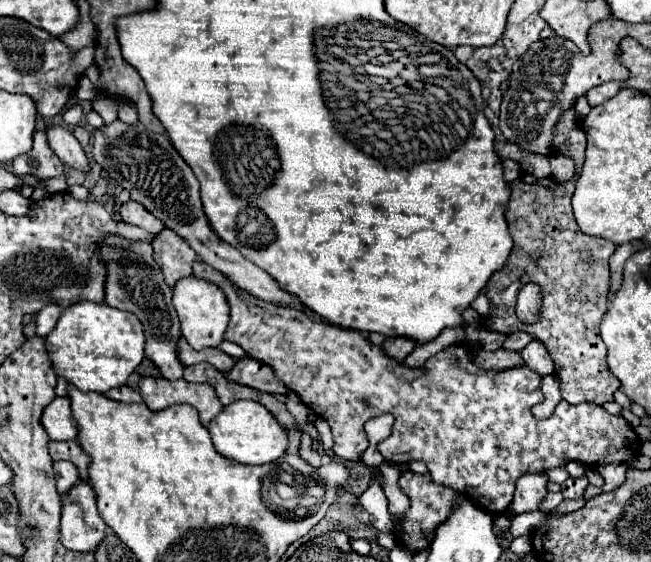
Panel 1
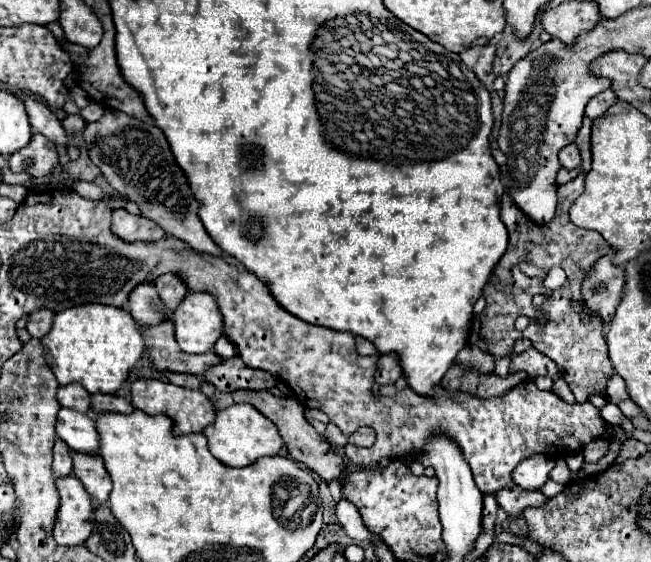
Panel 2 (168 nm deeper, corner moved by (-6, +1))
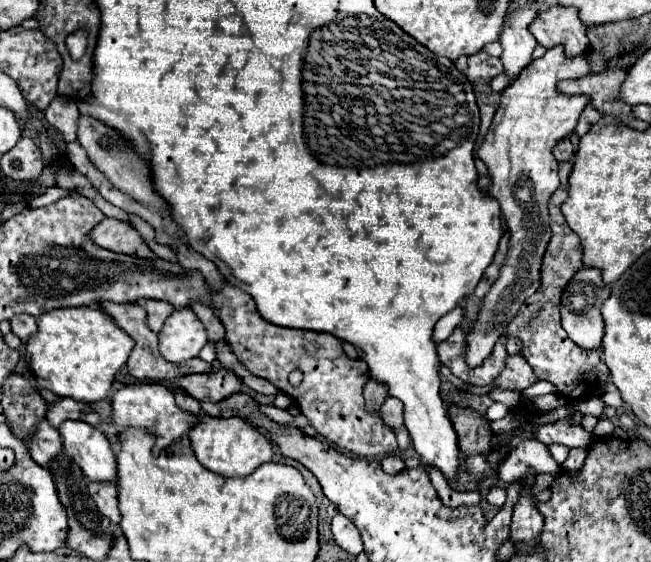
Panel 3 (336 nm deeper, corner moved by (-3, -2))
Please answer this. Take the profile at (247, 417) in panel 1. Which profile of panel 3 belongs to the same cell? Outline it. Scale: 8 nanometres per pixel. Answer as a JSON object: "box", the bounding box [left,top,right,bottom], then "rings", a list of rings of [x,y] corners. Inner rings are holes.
{"box":[188,416,272,476],"rings":[[[238,416],[204,418],[200,424],[196,424],[190,430],[188,438],[192,442],[194,454],[200,460],[200,464],[222,476],[248,476],[260,464],[272,460],[270,440],[264,434],[260,434],[258,428],[254,428],[250,422],[246,422],[244,418],[238,418]]]}

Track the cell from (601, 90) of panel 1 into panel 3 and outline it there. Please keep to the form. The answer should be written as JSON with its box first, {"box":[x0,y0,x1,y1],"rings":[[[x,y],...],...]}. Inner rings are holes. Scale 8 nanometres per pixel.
{"box":[576,106,602,136],"rings":[[[586,106],[584,112],[582,112],[582,116],[580,116],[580,120],[578,120],[576,134],[578,134],[578,136],[584,136],[584,134],[590,130],[590,126],[596,124],[600,118],[602,118],[602,114],[600,114],[594,106]]]}

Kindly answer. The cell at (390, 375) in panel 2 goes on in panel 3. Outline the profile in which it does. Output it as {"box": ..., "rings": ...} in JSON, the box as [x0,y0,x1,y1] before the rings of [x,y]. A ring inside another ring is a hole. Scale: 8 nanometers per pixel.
{"box":[364,378,388,410],"rings":[[[370,378],[364,386],[364,398],[368,402],[368,410],[380,410],[380,406],[384,404],[388,396],[388,388],[382,382],[376,382],[374,378]]]}

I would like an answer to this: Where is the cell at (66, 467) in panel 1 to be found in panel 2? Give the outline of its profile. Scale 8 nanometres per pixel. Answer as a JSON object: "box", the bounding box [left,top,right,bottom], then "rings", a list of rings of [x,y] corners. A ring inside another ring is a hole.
{"box":[53,437,73,477],"rings":[[[57,437],[55,445],[53,445],[53,473],[57,477],[67,477],[73,469],[73,461],[71,461],[71,451],[69,447]]]}

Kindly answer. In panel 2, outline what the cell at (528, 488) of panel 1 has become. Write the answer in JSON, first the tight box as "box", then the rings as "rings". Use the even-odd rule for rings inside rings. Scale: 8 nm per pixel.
{"box":[513,455,555,489],"rings":[[[531,455],[519,463],[513,471],[513,483],[521,489],[541,489],[543,483],[549,479],[551,469],[555,467],[555,459],[547,459],[545,455]]]}

